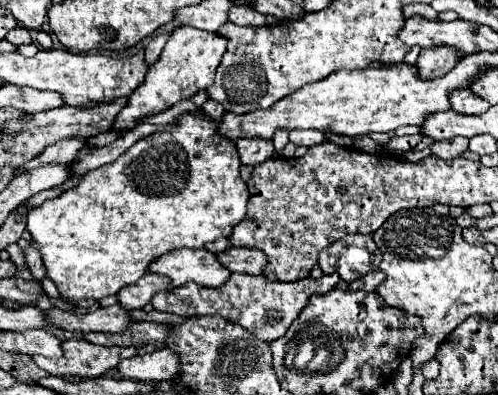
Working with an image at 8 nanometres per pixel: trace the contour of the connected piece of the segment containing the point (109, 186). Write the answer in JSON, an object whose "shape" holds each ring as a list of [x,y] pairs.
{"shape":[[[182,115],[178,121],[178,129],[158,131],[140,139],[114,163],[88,173],[78,187],[28,211],[28,231],[40,245],[48,277],[56,283],[62,297],[100,301],[116,295],[122,287],[134,285],[156,257],[182,247],[202,249],[206,243],[230,237],[234,225],[244,219],[248,189],[240,179],[240,157],[234,143],[220,137],[216,123],[208,119]]]}

